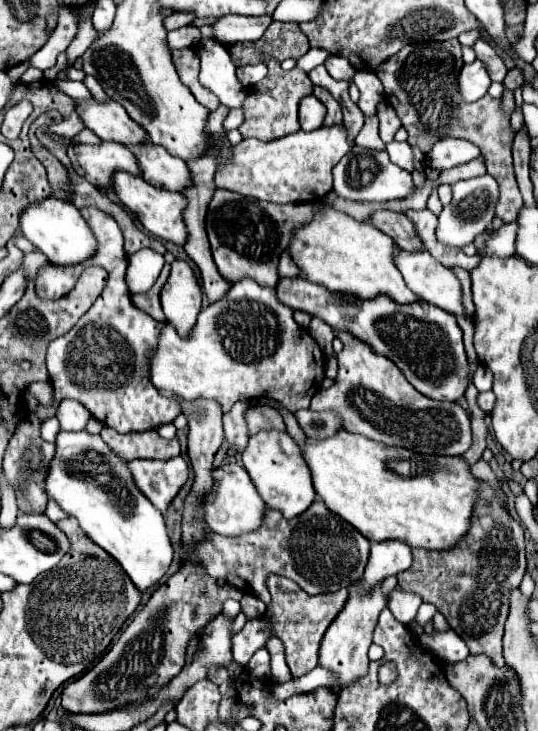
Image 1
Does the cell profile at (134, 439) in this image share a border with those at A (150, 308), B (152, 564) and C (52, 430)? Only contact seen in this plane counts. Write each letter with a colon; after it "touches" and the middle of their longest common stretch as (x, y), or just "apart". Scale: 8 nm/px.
A: apart
B: touches (111, 448)
C: apart

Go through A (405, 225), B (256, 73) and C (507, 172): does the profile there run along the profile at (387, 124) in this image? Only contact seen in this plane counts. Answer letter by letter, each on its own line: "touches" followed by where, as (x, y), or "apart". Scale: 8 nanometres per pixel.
A: apart
B: apart
C: touches (394, 110)

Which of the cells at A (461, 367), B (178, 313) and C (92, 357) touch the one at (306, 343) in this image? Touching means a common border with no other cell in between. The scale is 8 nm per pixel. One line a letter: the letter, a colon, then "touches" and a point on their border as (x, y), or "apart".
A: touches (280, 303)
B: touches (191, 328)
C: touches (148, 361)

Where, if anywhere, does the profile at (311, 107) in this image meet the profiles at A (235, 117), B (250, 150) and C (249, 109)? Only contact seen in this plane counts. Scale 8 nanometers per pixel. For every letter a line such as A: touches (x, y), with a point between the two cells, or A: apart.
A: apart
B: touches (311, 130)
C: touches (298, 109)

